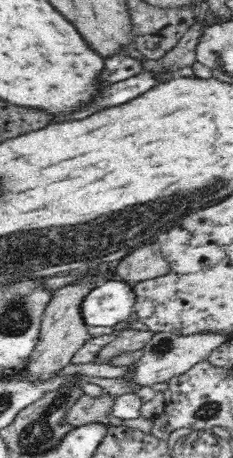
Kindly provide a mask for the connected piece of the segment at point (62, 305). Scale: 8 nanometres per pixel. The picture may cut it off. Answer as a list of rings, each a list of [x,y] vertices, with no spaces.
[[[101,273],[95,275],[77,274],[83,276],[81,283],[66,285],[54,292],[52,300],[46,307],[46,312],[42,318],[40,338],[38,344],[28,357],[26,368],[22,374],[26,376],[26,382],[30,384],[40,384],[40,382],[50,382],[62,368],[66,368],[72,362],[72,357],[82,348],[82,345],[90,338],[89,327],[84,323],[80,304],[94,288],[106,282],[105,276]]]

